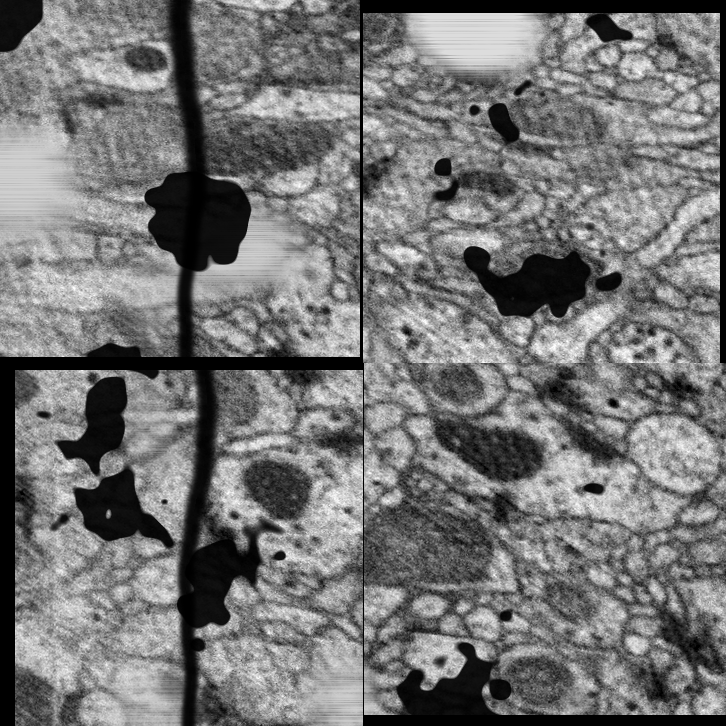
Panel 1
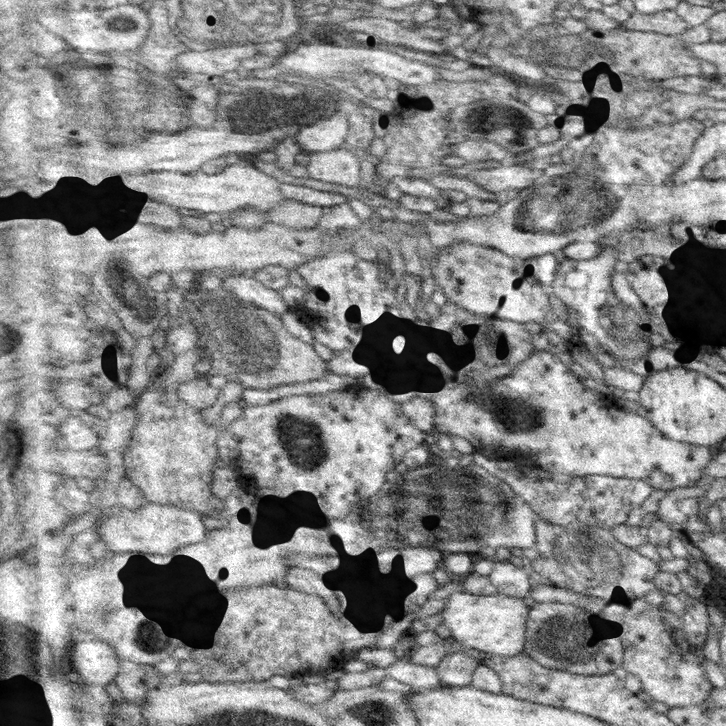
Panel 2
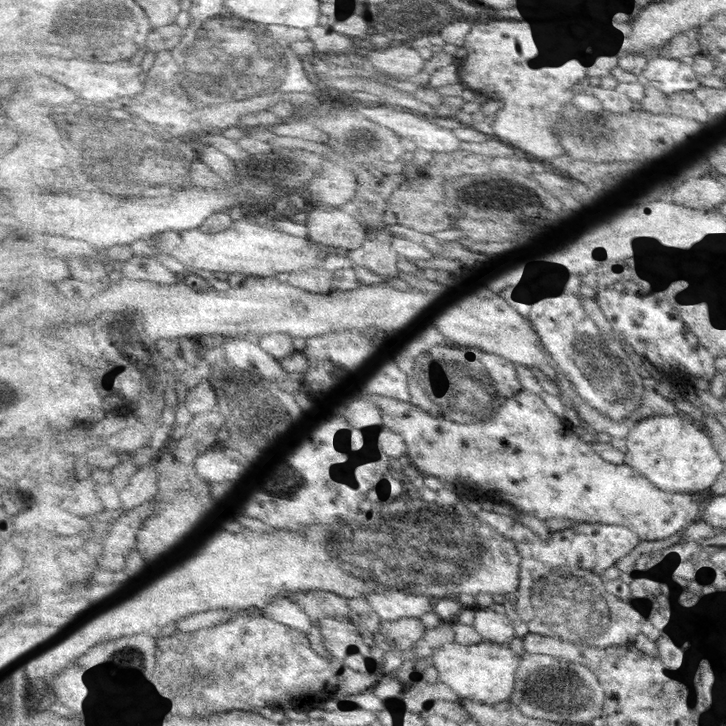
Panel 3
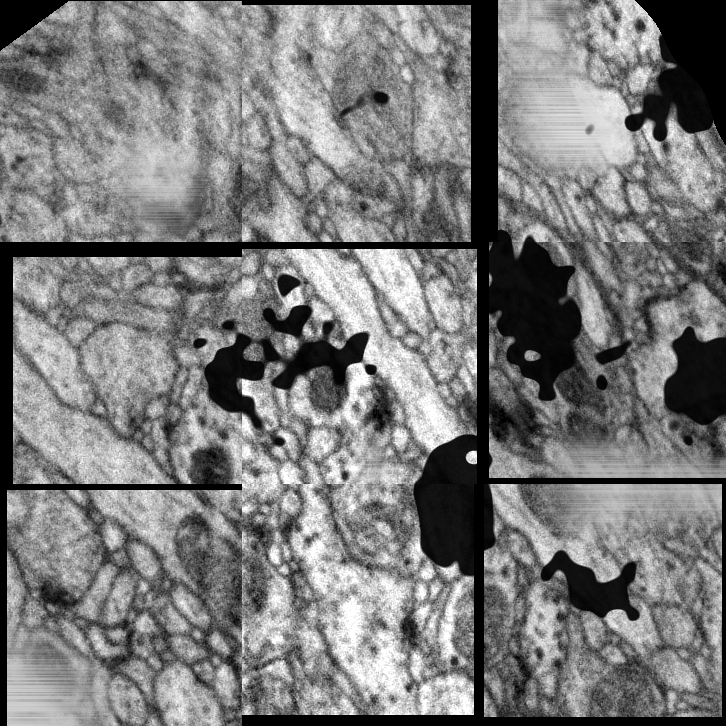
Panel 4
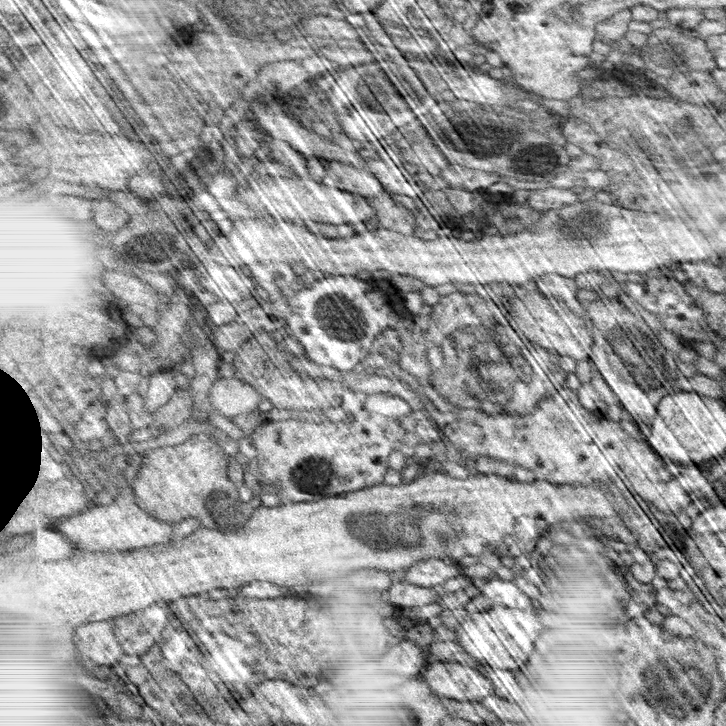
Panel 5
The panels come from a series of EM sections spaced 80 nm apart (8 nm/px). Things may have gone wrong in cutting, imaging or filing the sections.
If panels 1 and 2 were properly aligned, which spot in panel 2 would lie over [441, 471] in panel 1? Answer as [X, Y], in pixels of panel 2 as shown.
[462, 431]

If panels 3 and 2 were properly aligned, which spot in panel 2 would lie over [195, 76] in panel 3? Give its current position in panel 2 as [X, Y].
[192, 24]

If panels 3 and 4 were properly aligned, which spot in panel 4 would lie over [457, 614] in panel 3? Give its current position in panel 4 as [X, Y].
[214, 649]

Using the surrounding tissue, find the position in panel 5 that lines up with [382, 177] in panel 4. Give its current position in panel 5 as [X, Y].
[215, 141]

